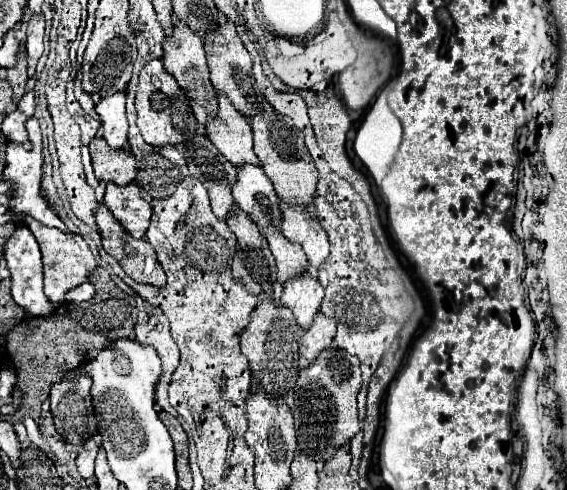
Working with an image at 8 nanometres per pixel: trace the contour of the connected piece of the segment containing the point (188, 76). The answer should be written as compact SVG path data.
M173 17L173 35L167 35L163 39L163 51L165 51L165 55L163 55L165 69L177 79L177 83L181 85L181 89L185 91L185 95L191 103L191 109L193 109L197 121L201 123L201 127L205 127L207 117L217 113L217 97L215 97L215 89L209 79L207 59L205 59L205 51L203 51L203 37Z

